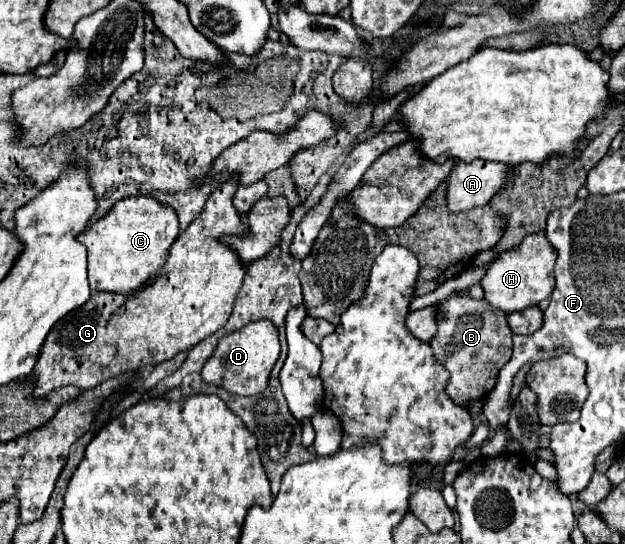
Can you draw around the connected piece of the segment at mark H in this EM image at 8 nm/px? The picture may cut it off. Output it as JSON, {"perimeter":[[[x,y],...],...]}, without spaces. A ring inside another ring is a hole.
{"perimeter":[[[544,232],[526,236],[516,248],[498,254],[496,260],[490,264],[482,280],[482,288],[486,292],[484,298],[490,302],[490,306],[500,308],[506,314],[540,304],[554,290],[554,276],[552,276],[554,262],[556,262],[556,248],[552,248]]]}

